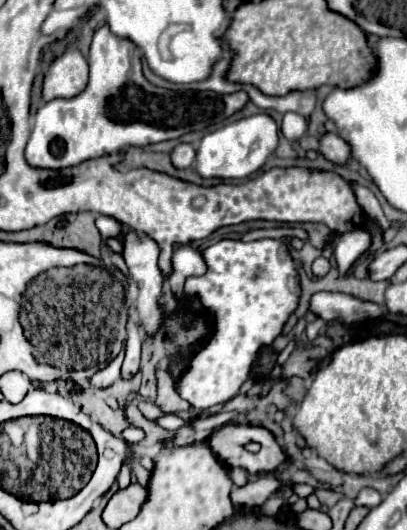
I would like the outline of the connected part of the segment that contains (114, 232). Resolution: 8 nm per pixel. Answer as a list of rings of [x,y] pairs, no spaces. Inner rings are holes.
[[[98,215],[96,217],[96,227],[98,227],[102,237],[116,237],[118,239],[118,237],[128,233],[128,229],[120,221],[116,221],[112,217],[106,217],[106,215]]]

